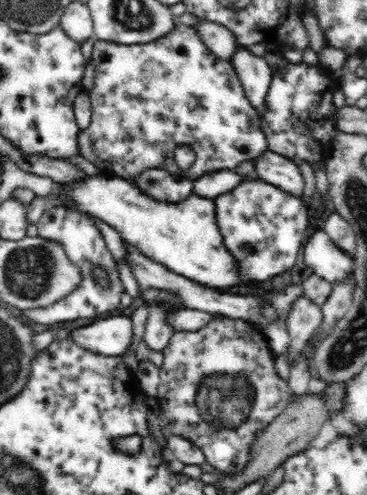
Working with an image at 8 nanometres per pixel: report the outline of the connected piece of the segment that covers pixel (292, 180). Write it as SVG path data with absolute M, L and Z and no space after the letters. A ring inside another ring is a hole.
M266 150L254 161L260 180L277 186L288 194L301 197L304 192L304 177L292 159Z

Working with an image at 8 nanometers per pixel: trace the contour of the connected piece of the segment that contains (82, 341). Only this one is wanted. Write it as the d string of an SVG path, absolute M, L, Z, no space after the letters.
M118 311L90 323L89 326L74 330L70 334L70 340L94 354L121 358L128 352L132 336L134 336L132 318Z

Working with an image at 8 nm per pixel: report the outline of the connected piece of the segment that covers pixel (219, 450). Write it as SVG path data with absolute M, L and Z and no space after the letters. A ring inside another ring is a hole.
M220 315L197 332L174 333L168 346L160 354L163 357L163 363L162 367L159 368L160 385L158 386L156 399L164 432L168 435L181 436L181 438L192 442L192 445L199 447L203 451L208 464L211 464L221 474L228 476L239 473L247 465L248 459L250 459L250 452L252 452L252 444L256 440L256 433L266 428L279 414L283 413L283 410L288 406L288 393L292 393L288 382L282 380L275 370L274 361L276 356L272 353L272 349L270 349L270 345L268 345L268 341L266 341L261 329L247 321Z

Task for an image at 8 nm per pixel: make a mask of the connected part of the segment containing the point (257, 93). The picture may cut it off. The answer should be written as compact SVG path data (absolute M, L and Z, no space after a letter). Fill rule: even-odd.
M238 45L230 63L234 65L234 71L242 83L250 105L260 116L264 115L267 110L266 94L272 82L272 70L264 56L258 57L248 48Z

